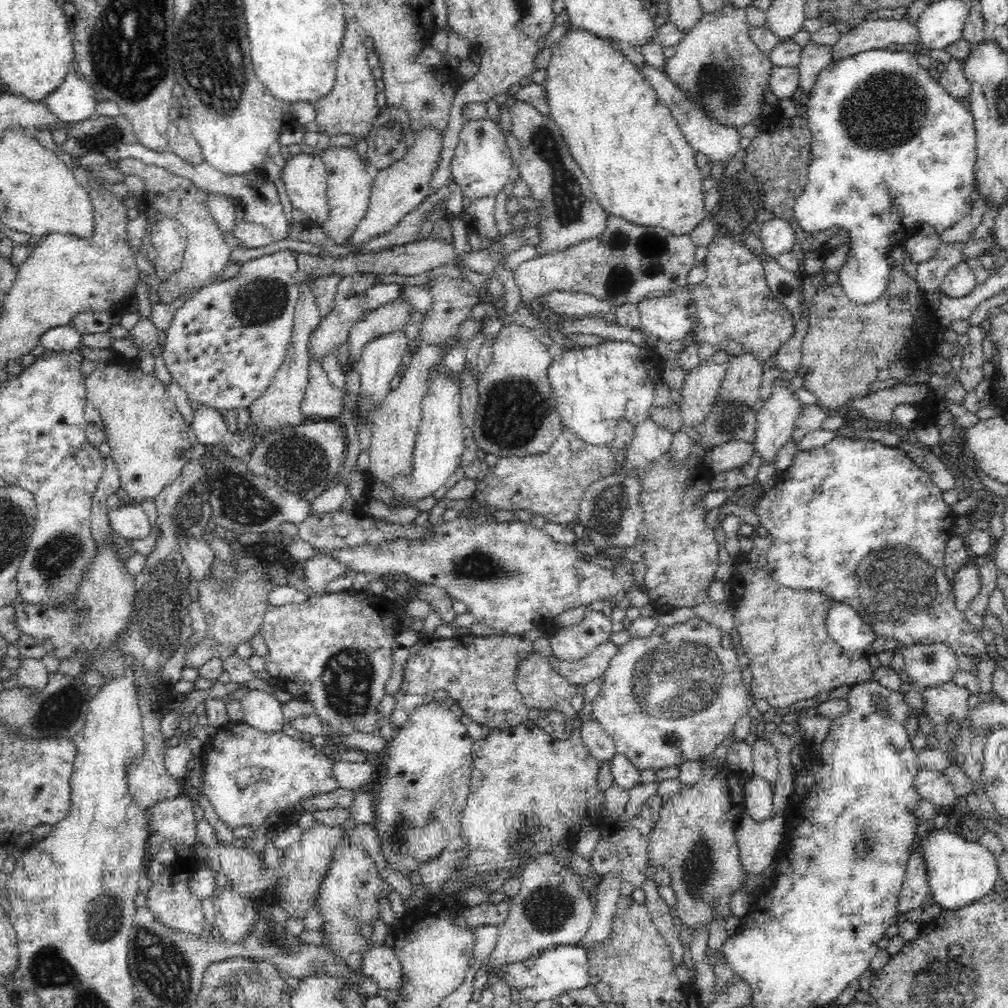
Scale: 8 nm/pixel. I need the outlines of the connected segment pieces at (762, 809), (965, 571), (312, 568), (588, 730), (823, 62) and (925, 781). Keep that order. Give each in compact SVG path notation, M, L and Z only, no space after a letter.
M753 775L745 784L745 812L754 821L767 819L772 814L773 785L764 778Z
M979 562L960 565L951 577L956 608L964 613L970 601L980 592Z
M315 553L303 563L304 583L309 586L311 593L324 595L328 591L326 586L332 580L346 576L348 571L352 576L357 573L356 570L348 570L346 564L340 562L336 558L332 558L329 554L322 555Z
M592 716L582 724L581 738L584 747L590 751L590 755L600 764L610 761L617 754L614 741L606 736L602 727L598 725L598 721Z
M809 42L802 48L798 63L798 85L804 93L811 92L816 84L818 75L832 63L833 46L818 46Z
M921 770L915 781L915 788L921 799L931 800L936 806L950 806L957 798L953 784L949 782L946 772Z

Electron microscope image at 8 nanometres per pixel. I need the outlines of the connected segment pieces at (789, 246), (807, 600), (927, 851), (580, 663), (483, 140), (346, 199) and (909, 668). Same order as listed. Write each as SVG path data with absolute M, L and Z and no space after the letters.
M762 215L759 219L762 223L760 241L768 255L776 258L792 251L797 243L797 236L792 225L775 215Z
M755 534L752 536L752 541L753 546L750 552L741 553L737 557L730 600L735 608L733 626L738 648L748 658L748 666L752 672L750 689L753 696L765 698L772 708L787 710L795 702L814 698L838 686L847 684L853 688L854 685L860 686L861 683L870 681L873 671L865 653L842 648L842 645L838 645L826 630L826 616L835 600L824 595L824 591L788 588L772 579L766 569L771 537Z
M935 829L925 831L925 836L918 837L916 846L923 848L923 854L926 857L926 875L928 875L928 887L930 887L929 903L938 903L943 909L960 910L965 906L970 906L973 902L984 898L992 893L1000 880L1001 870L997 858L992 856L992 852L985 848L979 842L966 842L957 833L948 831L948 829Z
M611 640L599 644L592 652L576 660L562 660L554 655L549 656L553 669L567 678L574 686L586 685L600 678L603 670L609 665L610 659L617 653L617 648Z
M488 117L465 120L451 160L451 176L464 196L470 200L495 197L511 180L513 173L510 148L498 123Z
M327 146L318 158L322 159L326 165L326 198L327 206L329 206L329 215L320 223L320 229L324 231L329 241L341 246L347 244L355 234L358 224L368 210L374 172L367 168L366 160L362 159L354 148Z
M911 644L901 653L903 669L918 689L950 682L958 672L957 653L946 644Z

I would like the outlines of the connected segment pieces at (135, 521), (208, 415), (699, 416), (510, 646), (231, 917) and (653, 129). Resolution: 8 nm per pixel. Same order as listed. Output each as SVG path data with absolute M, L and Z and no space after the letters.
M131 501L109 511L109 523L114 532L127 540L142 540L150 534L150 522L140 503Z
M203 405L195 411L191 426L200 446L215 446L229 431L220 414L221 409Z
M716 351L710 358L701 360L697 368L685 372L685 382L681 390L682 426L678 431L695 430L705 417L715 394L724 381L731 356L726 351Z
M469 634L456 638L420 638L408 655L402 682L395 694L396 708L390 716L390 723L402 727L418 705L426 703L436 690L442 689L447 691L452 702L458 702L464 713L470 715L472 722L479 725L500 730L535 720L556 740L566 740L573 732L572 720L556 712L538 714L530 711L514 683L518 666L532 652L532 643L524 636L514 635L480 637Z
M223 892L216 902L215 924L222 938L234 943L245 939L253 929L256 918L252 900L241 897L236 892Z
M571 26L571 29L568 30L560 43L552 48L549 65L545 68L547 76L543 85L546 99L548 99L548 116L556 121L556 124L560 127L560 132L566 144L568 144L568 150L589 178L595 198L598 199L599 204L608 215L618 216L627 220L627 222L637 224L638 227L662 229L674 234L674 237L689 235L706 218L706 194L702 191L702 168L696 165L694 149L690 147L686 137L680 132L670 107L660 100L658 93L644 80L637 68L618 50L618 43L612 42L612 40L600 39L600 37L590 35L590 32Z

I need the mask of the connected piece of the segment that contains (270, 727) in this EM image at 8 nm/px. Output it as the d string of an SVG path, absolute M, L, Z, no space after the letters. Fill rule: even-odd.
M252 689L241 698L240 703L243 723L266 733L282 731L285 724L283 706L274 695Z

